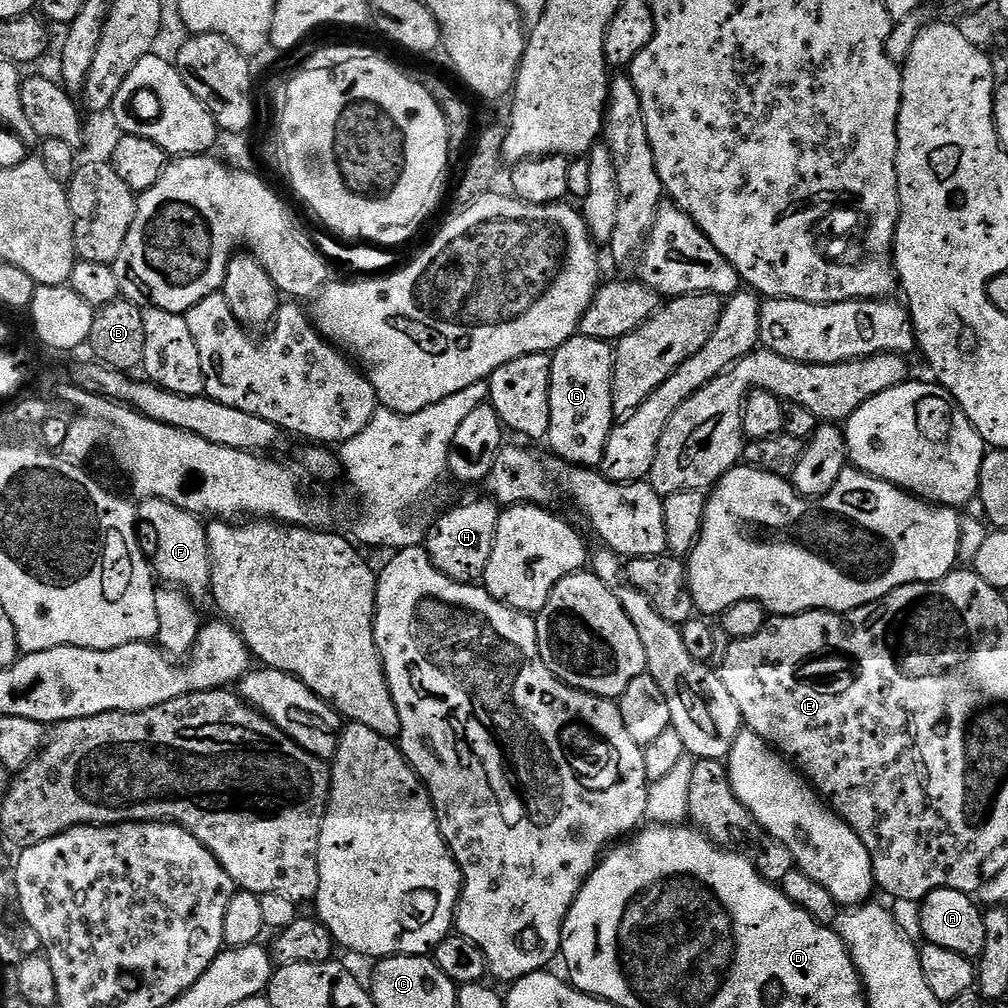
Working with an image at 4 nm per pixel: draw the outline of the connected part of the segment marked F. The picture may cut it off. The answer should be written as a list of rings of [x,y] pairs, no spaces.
[[[144,498],[138,504],[138,516],[141,521],[144,520],[152,527],[152,532],[156,535],[156,560],[154,556],[154,572],[161,581],[169,585],[184,589],[193,601],[200,602],[200,599],[207,597],[210,592],[212,582],[212,559],[208,549],[208,529],[202,523],[201,517],[195,512],[184,512],[178,506],[159,498]]]

